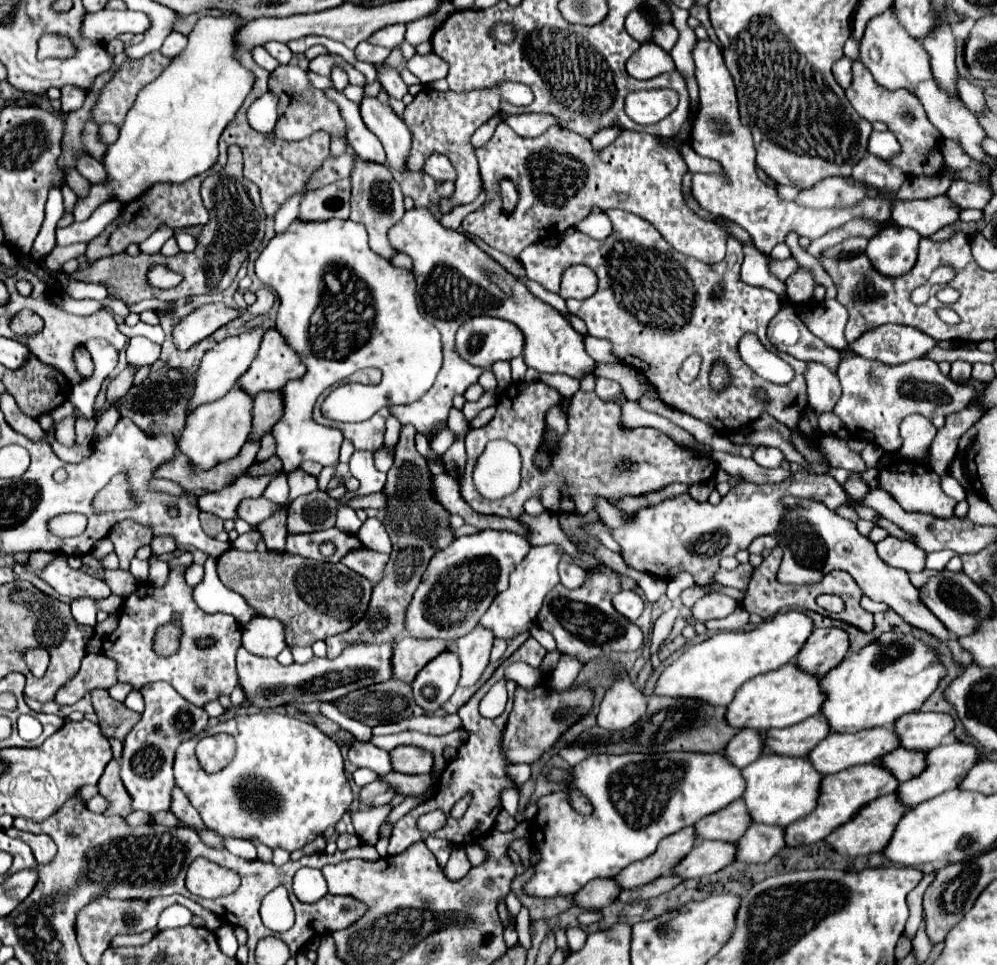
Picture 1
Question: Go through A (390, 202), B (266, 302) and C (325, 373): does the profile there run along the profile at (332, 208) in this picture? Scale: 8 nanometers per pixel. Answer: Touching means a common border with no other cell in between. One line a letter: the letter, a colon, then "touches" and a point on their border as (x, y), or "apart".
A: touches (350, 197)
B: apart
C: touches (323, 219)

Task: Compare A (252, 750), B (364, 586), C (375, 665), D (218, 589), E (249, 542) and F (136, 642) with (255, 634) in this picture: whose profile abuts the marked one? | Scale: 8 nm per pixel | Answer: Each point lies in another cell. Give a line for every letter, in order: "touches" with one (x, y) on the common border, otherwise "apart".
A: apart
B: touches (282, 623)
C: touches (255, 654)
D: touches (249, 621)
E: apart
F: touches (240, 634)

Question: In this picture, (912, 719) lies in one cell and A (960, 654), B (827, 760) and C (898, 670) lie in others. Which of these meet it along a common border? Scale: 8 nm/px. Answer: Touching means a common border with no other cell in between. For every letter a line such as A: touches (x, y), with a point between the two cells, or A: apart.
A: apart
B: touches (898, 735)
C: touches (903, 715)

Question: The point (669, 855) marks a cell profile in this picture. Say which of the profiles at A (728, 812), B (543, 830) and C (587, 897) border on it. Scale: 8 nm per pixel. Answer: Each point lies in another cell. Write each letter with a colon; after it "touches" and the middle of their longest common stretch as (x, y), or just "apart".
A: touches (696, 833)
B: touches (655, 849)
C: touches (618, 884)

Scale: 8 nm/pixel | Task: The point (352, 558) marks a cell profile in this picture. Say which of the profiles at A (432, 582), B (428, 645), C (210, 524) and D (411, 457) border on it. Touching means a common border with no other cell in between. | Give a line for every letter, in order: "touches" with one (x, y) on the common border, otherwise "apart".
A: apart
B: apart
C: apart
D: touches (383, 571)

